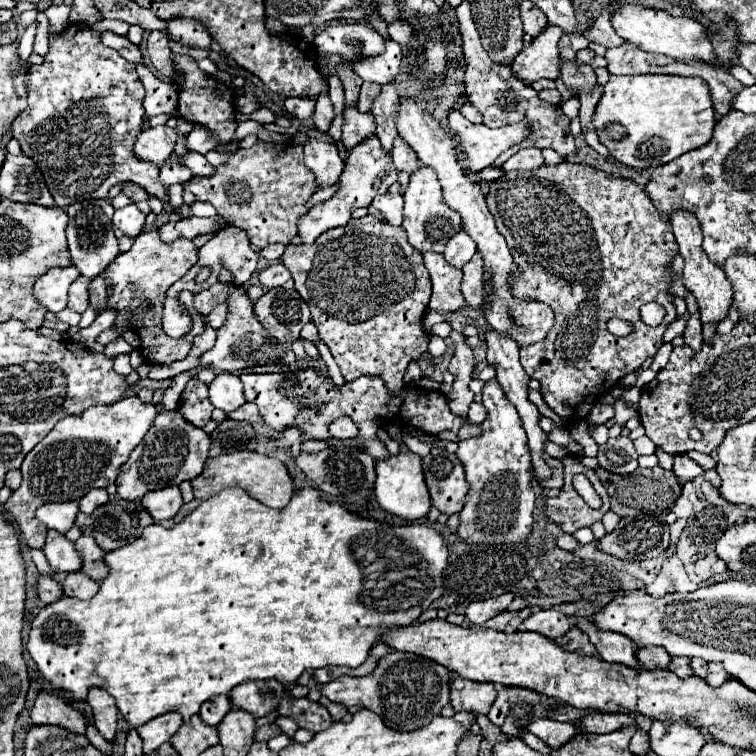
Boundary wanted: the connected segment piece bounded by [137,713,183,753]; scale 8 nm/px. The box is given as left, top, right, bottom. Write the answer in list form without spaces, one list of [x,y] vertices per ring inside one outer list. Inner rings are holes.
[[[165,713],[153,721],[147,721],[145,725],[139,725],[137,733],[143,739],[143,751],[151,753],[161,743],[169,741],[175,735],[175,731],[181,727],[181,723],[183,723],[181,713]]]

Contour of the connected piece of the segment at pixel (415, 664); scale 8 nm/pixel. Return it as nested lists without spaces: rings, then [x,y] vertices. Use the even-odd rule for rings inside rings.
[[[391,651],[379,659],[379,665],[371,675],[341,675],[331,683],[321,685],[321,695],[325,695],[331,703],[341,703],[345,707],[367,707],[395,731],[413,731],[427,725],[449,703],[449,671],[431,659],[403,651]]]

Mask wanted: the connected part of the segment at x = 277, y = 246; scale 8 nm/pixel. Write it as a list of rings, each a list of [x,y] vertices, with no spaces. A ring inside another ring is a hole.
[[[273,243],[273,245],[265,247],[265,249],[261,249],[261,255],[263,255],[267,261],[279,261],[281,255],[283,255],[283,251],[285,251],[285,247],[283,247],[281,243]]]

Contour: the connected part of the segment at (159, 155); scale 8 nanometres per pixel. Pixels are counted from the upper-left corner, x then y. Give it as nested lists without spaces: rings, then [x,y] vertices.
[[[167,125],[149,127],[137,137],[135,155],[143,161],[163,165],[173,155],[175,143],[177,143],[177,131],[175,129],[171,129]]]

